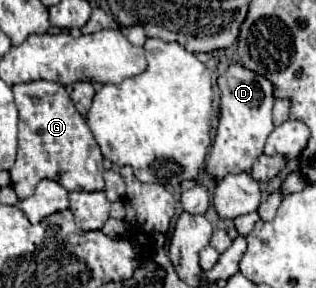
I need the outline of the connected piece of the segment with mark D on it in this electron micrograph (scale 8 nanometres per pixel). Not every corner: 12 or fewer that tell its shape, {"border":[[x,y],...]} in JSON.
{"border":[[239,64],[219,76],[205,170],[251,172],[273,130],[273,84]]}

